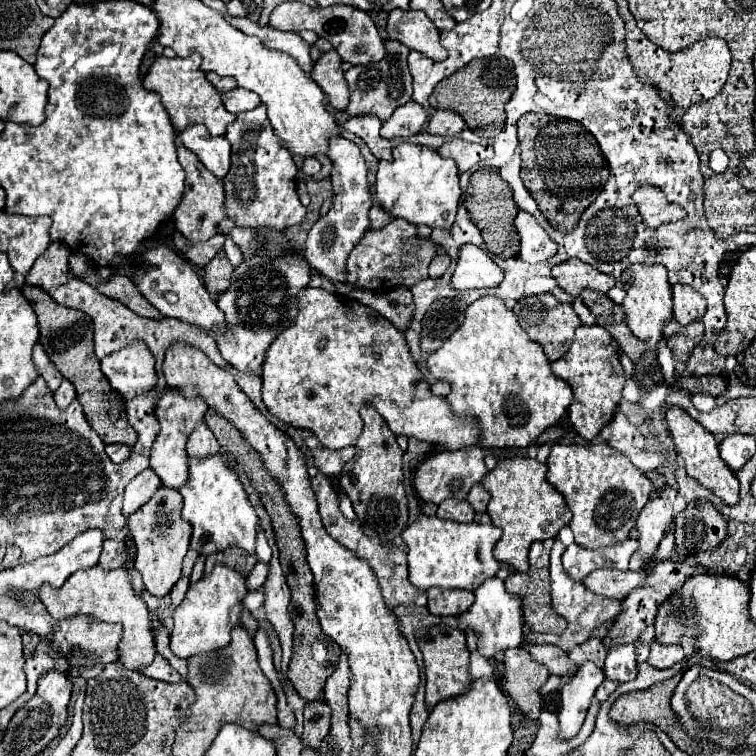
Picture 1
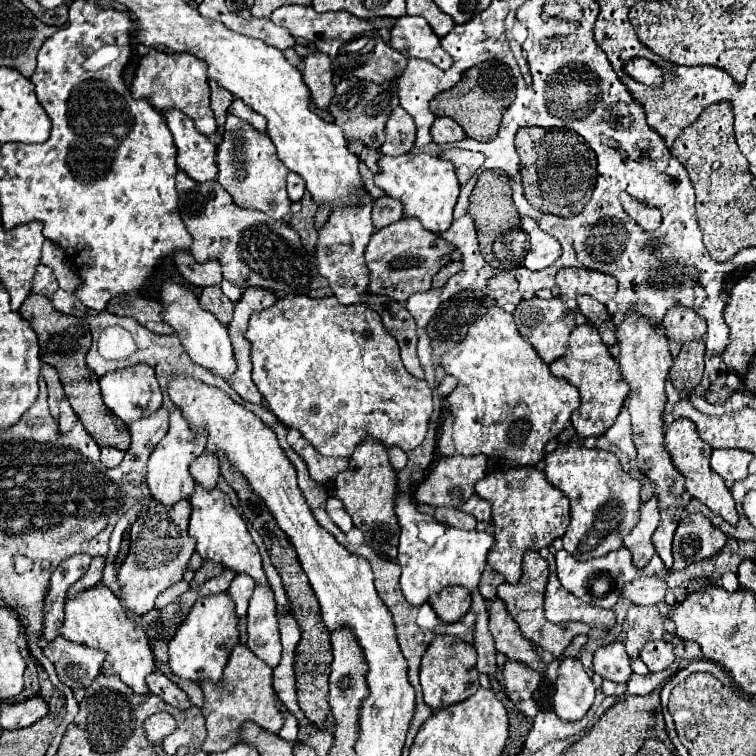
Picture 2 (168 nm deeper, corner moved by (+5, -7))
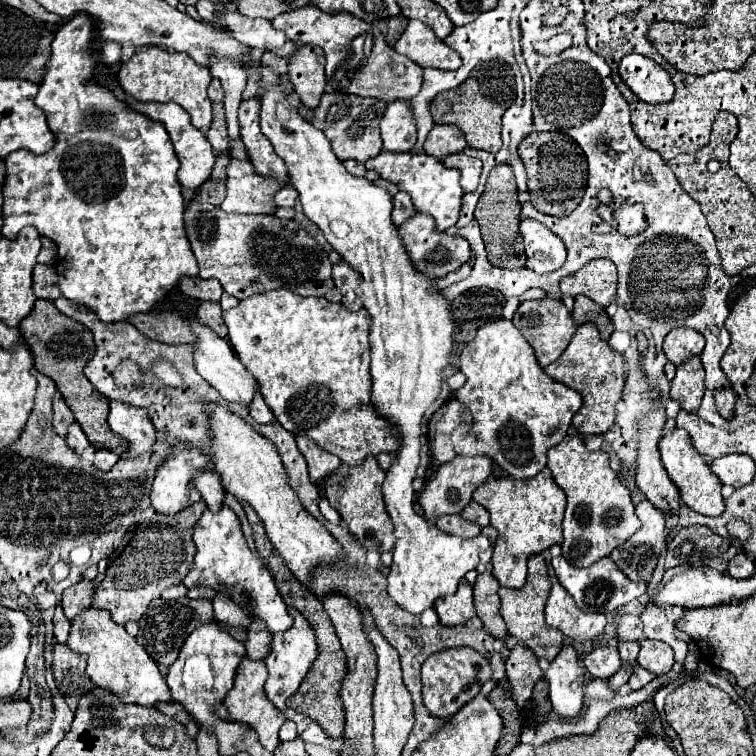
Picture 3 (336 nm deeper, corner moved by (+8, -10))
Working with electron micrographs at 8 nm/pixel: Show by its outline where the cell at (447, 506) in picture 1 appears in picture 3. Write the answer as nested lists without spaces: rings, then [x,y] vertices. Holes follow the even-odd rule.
[[[451,514],[451,516],[441,516],[437,518],[437,528],[447,532],[447,534],[453,534],[453,536],[461,536],[461,538],[475,538],[481,528],[465,518],[461,518],[459,514]]]

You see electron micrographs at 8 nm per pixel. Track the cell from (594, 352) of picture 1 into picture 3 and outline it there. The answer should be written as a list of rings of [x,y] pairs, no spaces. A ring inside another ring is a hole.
[[[585,322],[577,328],[567,350],[553,364],[549,364],[545,368],[545,372],[553,380],[557,380],[581,394],[583,406],[573,416],[573,426],[581,434],[585,434],[585,436],[605,434],[613,426],[615,404],[621,400],[623,386],[625,386],[625,358],[623,358],[623,354],[615,352],[605,340],[601,340],[599,330],[595,328],[593,322]]]

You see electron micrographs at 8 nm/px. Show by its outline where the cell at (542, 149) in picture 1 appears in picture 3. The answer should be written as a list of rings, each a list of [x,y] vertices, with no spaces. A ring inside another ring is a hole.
[[[533,132],[519,144],[519,156],[529,178],[531,204],[551,216],[569,216],[587,188],[587,160],[579,144],[565,132]]]

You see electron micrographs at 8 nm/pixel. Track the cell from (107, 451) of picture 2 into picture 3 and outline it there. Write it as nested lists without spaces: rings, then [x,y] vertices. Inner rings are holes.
[[[97,450],[97,452],[95,452],[95,462],[93,462],[93,466],[105,472],[105,470],[111,470],[111,468],[117,464],[117,460],[119,460],[117,454],[113,454],[113,452],[109,452],[109,450]]]

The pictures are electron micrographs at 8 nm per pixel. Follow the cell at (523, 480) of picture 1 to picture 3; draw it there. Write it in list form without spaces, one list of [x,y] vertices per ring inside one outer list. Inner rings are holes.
[[[545,468],[533,478],[497,478],[487,480],[477,488],[473,500],[491,514],[491,526],[499,532],[493,550],[493,576],[505,588],[523,588],[527,558],[541,554],[553,544],[563,542],[561,522],[565,512],[565,492],[555,484],[551,470]]]

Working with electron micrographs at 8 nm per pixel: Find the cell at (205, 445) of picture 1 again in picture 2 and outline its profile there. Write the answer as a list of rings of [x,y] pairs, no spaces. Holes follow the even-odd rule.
[[[202,453],[190,463],[190,473],[196,483],[204,485],[206,489],[212,489],[220,477],[220,467],[218,467],[218,457],[212,453]]]

